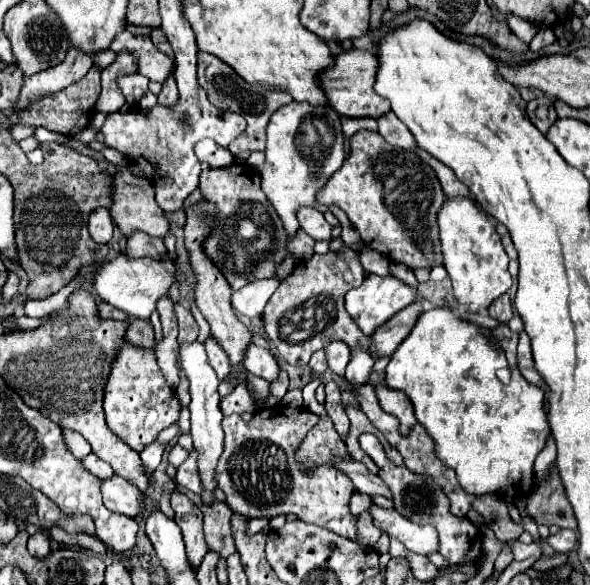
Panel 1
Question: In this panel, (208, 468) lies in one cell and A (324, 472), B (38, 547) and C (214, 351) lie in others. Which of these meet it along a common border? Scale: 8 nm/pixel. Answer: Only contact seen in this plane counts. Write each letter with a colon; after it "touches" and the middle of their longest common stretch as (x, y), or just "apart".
A: touches (221, 453)
B: apart
C: touches (209, 363)

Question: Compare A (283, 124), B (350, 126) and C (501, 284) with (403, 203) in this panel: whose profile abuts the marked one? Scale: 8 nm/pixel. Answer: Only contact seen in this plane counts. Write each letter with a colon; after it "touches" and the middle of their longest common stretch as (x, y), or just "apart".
A: touches (326, 184)
B: touches (358, 132)
C: touches (438, 231)

